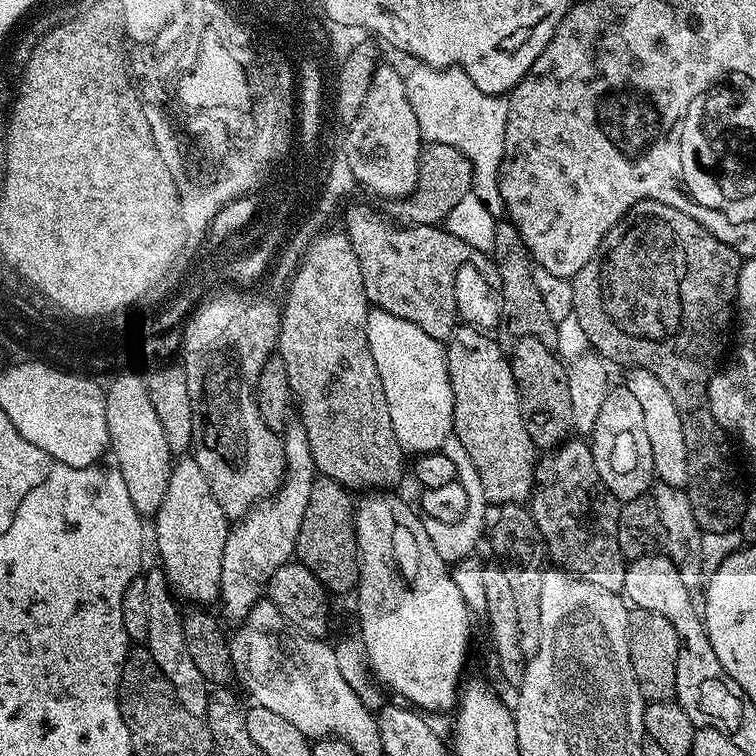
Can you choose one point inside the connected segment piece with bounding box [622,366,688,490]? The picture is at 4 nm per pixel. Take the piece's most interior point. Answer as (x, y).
(663, 427)

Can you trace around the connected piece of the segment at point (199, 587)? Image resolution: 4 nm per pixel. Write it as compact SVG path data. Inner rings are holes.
M180 458L173 463L170 486L166 486L166 498L162 498L154 523L156 548L160 551L158 564L168 579L169 589L181 601L189 600L189 605L215 605L220 599L222 550L226 546L230 521L222 506L218 506L208 476L202 474L202 466L198 466L196 459Z

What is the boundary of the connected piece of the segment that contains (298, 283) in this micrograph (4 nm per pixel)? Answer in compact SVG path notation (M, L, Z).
M321 231L309 242L303 259L295 273L292 274L290 283L287 285L288 297L282 303L280 314L280 343L278 354L282 362L286 362L286 374L290 378L290 390L294 397L295 407L300 407L298 423L306 430L306 438L310 442L310 454L316 463L316 471L321 476L328 476L336 480L349 490L355 488L368 488L364 490L392 490L396 483L406 476L406 464L404 459L406 453L401 448L398 438L394 434L394 426L390 422L390 410L386 406L386 394L382 390L382 378L378 374L378 366L374 366L374 354L370 354L366 326L368 325L368 314L370 305L366 298L366 290L362 286L362 266L358 266L358 254L354 254L354 246L350 246L347 231L328 232Z

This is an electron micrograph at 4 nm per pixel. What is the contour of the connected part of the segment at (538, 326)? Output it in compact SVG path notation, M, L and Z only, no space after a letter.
M507 218L497 219L494 226L494 246L490 253L490 260L500 267L498 291L502 301L502 316L506 324L508 320L508 328L513 332L513 337L533 336L548 348L555 349L557 325L546 311L538 286L534 283L532 255L526 250L516 227Z

